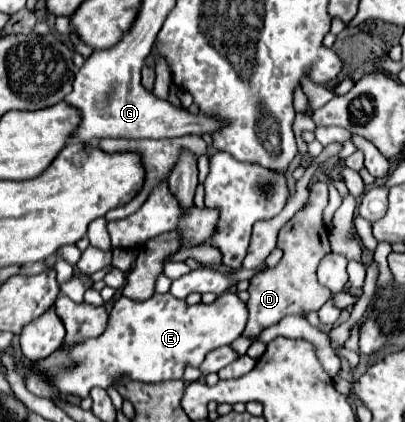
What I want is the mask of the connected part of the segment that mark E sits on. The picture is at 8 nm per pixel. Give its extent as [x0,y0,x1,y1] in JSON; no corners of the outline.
[33,291,247,397]

